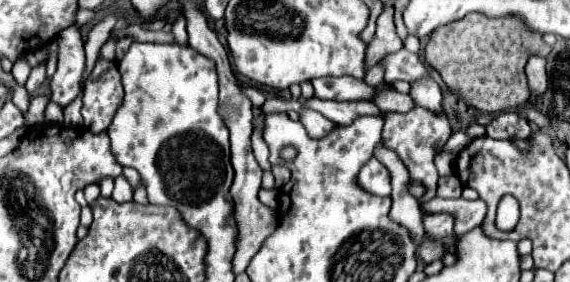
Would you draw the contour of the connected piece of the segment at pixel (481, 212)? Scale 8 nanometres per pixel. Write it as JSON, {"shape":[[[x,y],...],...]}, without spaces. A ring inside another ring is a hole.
{"shape":[[[433,197],[423,205],[425,213],[437,213],[437,211],[447,211],[455,215],[455,235],[465,235],[479,227],[485,219],[487,205],[477,199],[477,201],[467,201],[467,199],[441,199]]]}

